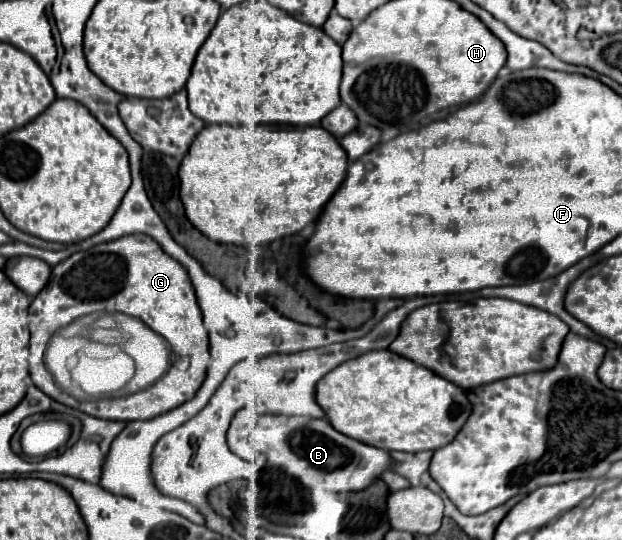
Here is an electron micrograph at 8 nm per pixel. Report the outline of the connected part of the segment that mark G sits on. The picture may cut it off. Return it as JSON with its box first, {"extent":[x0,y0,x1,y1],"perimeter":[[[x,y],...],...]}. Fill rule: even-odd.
{"extent":[28,233,208,421],"perimeter":[[[134,233],[108,243],[94,245],[86,251],[78,251],[58,263],[46,287],[34,297],[28,309],[30,317],[30,379],[34,385],[46,393],[50,399],[78,409],[86,415],[110,421],[138,421],[158,417],[194,397],[206,377],[206,361],[208,361],[208,333],[202,323],[202,315],[194,297],[194,289],[190,285],[188,273],[182,265],[178,265],[172,257],[166,257],[162,249],[152,241],[152,237]],[[96,313],[126,313],[142,319],[150,329],[160,333],[172,349],[172,367],[164,377],[160,377],[154,385],[144,391],[138,391],[128,397],[118,399],[100,399],[100,401],[78,401],[64,391],[60,391],[50,373],[44,367],[42,355],[52,333],[74,319]]]}

